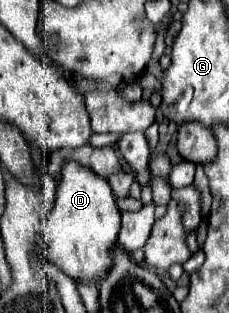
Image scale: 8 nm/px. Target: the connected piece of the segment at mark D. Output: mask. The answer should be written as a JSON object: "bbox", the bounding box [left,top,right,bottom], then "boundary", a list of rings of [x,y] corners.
{"bbox":[39,161,121,281],"boundary":[[[65,161],[55,189],[55,205],[39,237],[41,255],[65,275],[81,281],[97,281],[109,269],[109,249],[117,241],[121,211],[115,203],[111,185],[77,161]]]}

